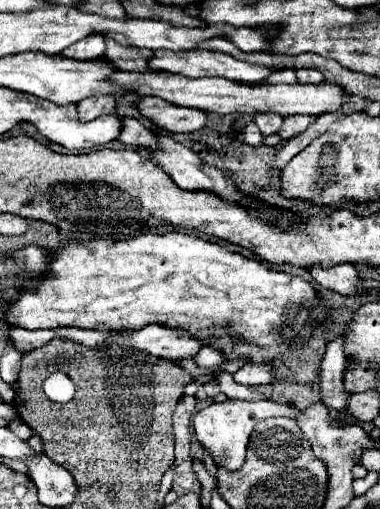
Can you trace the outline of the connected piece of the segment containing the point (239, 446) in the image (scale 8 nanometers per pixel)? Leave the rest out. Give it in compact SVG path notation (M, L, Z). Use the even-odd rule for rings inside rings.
M228 399L224 403L210 403L204 409L200 409L194 415L192 421L192 429L194 435L200 443L202 449L206 449L216 467L224 467L230 471L236 471L244 465L244 457L246 457L246 445L250 439L250 433L254 429L254 425L266 417L288 417L288 419L296 419L300 415L298 409L294 409L292 405L282 405L282 403L274 403L274 401L240 401L240 399Z

